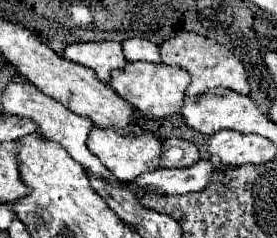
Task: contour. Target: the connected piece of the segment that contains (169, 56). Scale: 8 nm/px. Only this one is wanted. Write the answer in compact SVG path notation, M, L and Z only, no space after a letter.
M196 33L174 35L162 43L160 55L162 55L162 63L178 65L190 73L192 83L186 91L188 97L200 97L218 87L226 87L226 89L232 89L242 95L250 93L250 79L248 79L248 71L244 69L242 61L234 53L230 53L226 47L218 45L214 39L208 39L208 37L202 37Z

